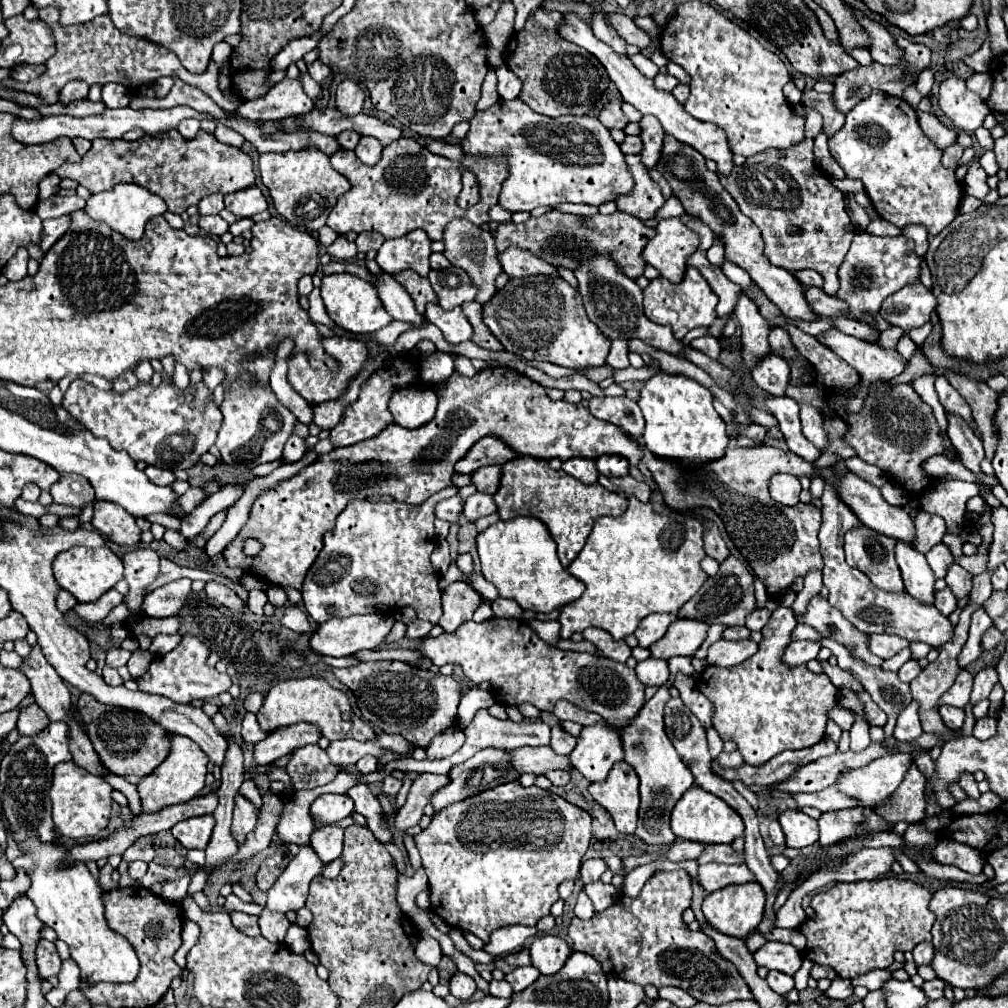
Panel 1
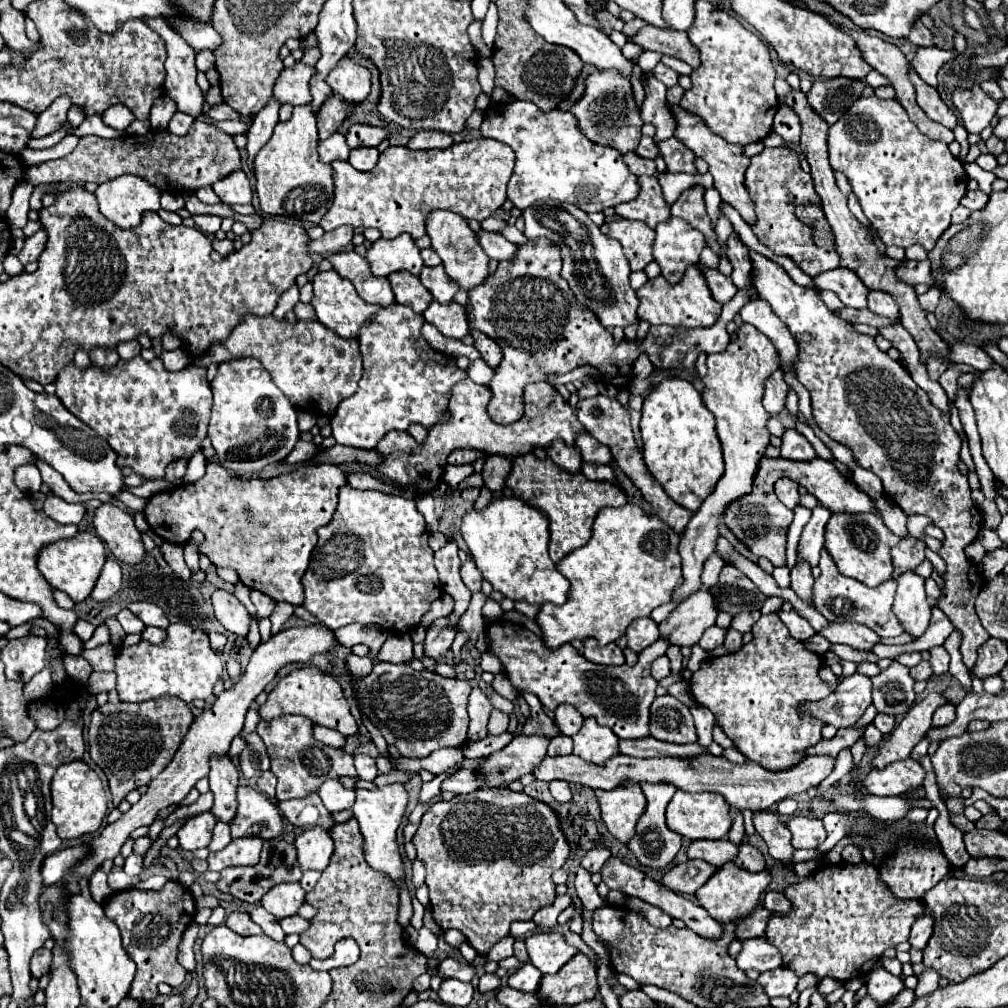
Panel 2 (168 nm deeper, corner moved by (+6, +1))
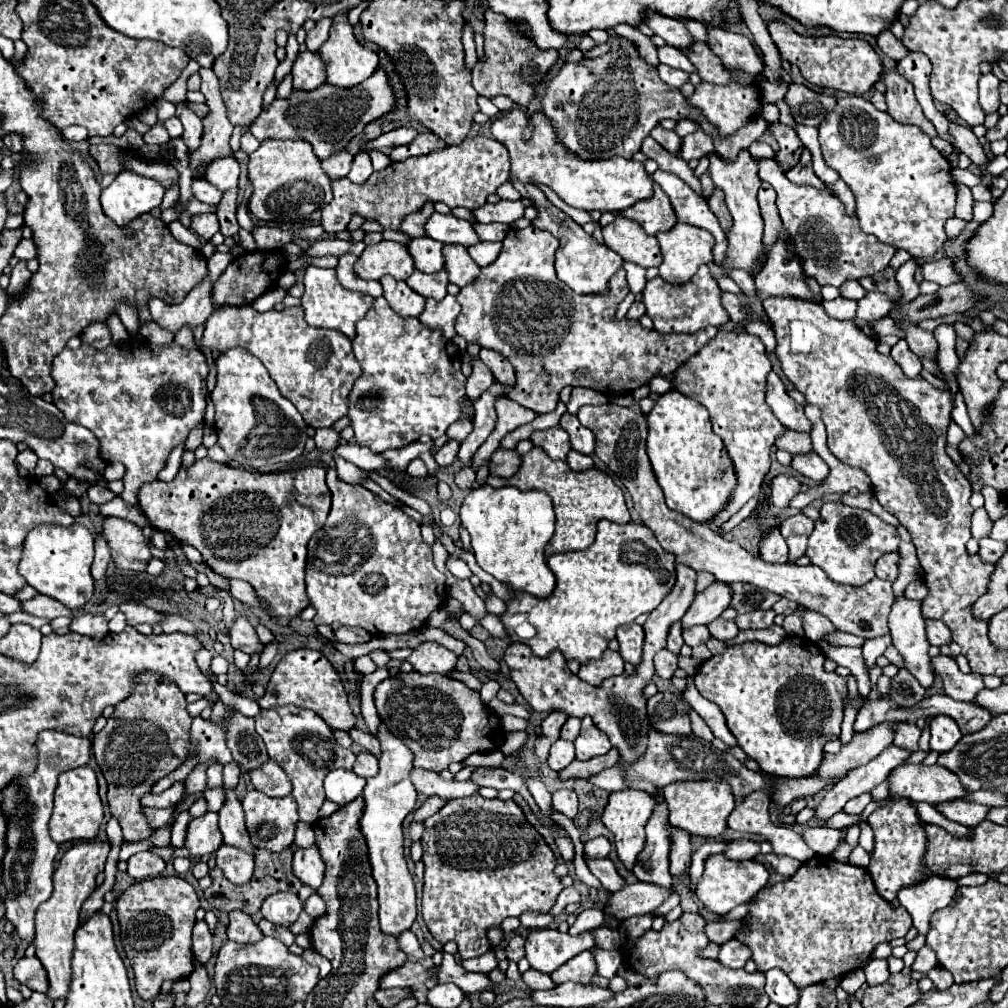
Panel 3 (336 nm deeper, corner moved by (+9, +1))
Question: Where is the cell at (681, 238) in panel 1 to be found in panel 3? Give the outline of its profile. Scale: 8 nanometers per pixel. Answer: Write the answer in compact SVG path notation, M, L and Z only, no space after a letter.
M676 224L670 232L658 232L658 244L662 250L662 264L660 264L660 276L670 284L686 284L698 270L700 264L712 262L712 246L714 236L702 228L690 226L690 224Z

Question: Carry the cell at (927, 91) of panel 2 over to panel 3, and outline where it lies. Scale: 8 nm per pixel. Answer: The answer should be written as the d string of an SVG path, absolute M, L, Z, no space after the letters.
M950 122L950 124L948 124L948 134L950 134L950 138L952 138L954 148L960 150L960 152L964 152L964 154L982 170L982 174L986 174L984 164L986 164L988 158L986 158L986 154L984 154L984 150L982 150L978 138L972 134L972 130L970 130L968 126L960 126L960 124L956 124L956 122Z

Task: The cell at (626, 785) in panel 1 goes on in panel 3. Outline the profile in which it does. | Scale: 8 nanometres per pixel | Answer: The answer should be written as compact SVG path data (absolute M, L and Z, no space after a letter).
M622 790L612 792L602 812L604 826L614 834L618 858L632 870L640 850L644 848L644 826L654 810L654 800L646 792Z

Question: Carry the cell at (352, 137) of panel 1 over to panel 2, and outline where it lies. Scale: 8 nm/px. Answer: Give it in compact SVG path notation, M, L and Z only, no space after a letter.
M355 124L347 132L347 144L349 144L349 148L359 148L359 146L377 148L389 136L391 136L391 132L385 130L385 128L375 128L375 126L367 126L367 124Z

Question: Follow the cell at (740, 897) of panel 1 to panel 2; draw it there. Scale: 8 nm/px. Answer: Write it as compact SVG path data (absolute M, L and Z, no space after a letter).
M727 862L721 868L717 868L717 872L709 878L707 884L701 886L701 890L695 892L695 898L717 922L721 922L721 924L737 922L759 906L761 894L767 890L769 882L771 882L771 874L767 870L753 874L749 870L743 870L743 868L735 866L733 862Z

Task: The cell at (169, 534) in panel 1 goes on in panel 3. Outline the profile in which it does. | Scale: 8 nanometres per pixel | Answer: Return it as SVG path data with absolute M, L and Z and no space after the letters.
M218 590L217 593L218 597L223 601L223 621L225 622L226 627L230 628L232 622L234 622L234 618L236 618L233 598L224 590Z

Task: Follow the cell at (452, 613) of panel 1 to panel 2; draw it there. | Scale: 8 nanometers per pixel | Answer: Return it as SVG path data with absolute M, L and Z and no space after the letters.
M439 618L433 622L433 626L427 630L423 648L425 648L425 656L429 658L443 658L447 654L447 650L451 648L455 638L455 630L447 628L447 618Z

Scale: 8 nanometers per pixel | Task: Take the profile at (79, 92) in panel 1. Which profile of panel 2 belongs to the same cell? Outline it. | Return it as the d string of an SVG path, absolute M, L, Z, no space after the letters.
M59 96L45 112L41 112L37 116L37 128L31 132L33 138L43 138L49 136L53 132L57 132L61 128L61 124L65 124L67 120L67 110L71 108L71 102L67 96Z

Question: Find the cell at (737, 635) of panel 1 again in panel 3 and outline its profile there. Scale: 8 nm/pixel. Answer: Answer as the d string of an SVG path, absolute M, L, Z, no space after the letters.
M694 626L694 628L688 628L682 632L684 636L684 642L694 648L694 646L700 646L700 644L706 644L710 640L710 632L706 626Z

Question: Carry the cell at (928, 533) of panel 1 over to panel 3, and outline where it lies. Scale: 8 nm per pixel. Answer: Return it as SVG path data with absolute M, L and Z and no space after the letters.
M888 552L886 556L882 556L876 562L876 576L882 580L890 580L894 582L898 576L898 562L900 562L900 554L898 552Z

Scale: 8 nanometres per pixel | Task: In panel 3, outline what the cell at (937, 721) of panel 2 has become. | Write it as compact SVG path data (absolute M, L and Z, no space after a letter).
M934 716L930 720L930 748L936 752L948 752L960 738L962 732L958 730L958 724L950 716Z

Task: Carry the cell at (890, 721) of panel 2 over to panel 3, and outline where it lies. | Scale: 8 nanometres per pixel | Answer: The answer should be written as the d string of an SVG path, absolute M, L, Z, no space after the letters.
M898 722L894 728L894 744L910 748L910 750L918 750L918 738L920 738L920 730L916 728L916 724L904 724Z

